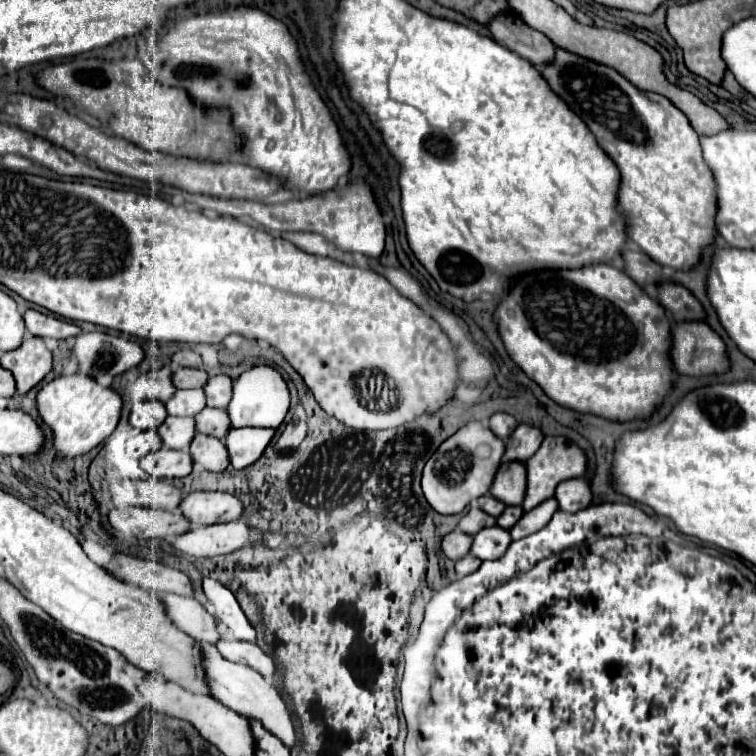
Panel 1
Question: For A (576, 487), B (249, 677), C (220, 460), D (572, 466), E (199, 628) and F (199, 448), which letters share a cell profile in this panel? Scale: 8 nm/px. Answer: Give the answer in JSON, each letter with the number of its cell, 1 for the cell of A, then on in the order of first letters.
{"A":1,"B":2,"C":3,"D":4,"E":5,"F":3}

